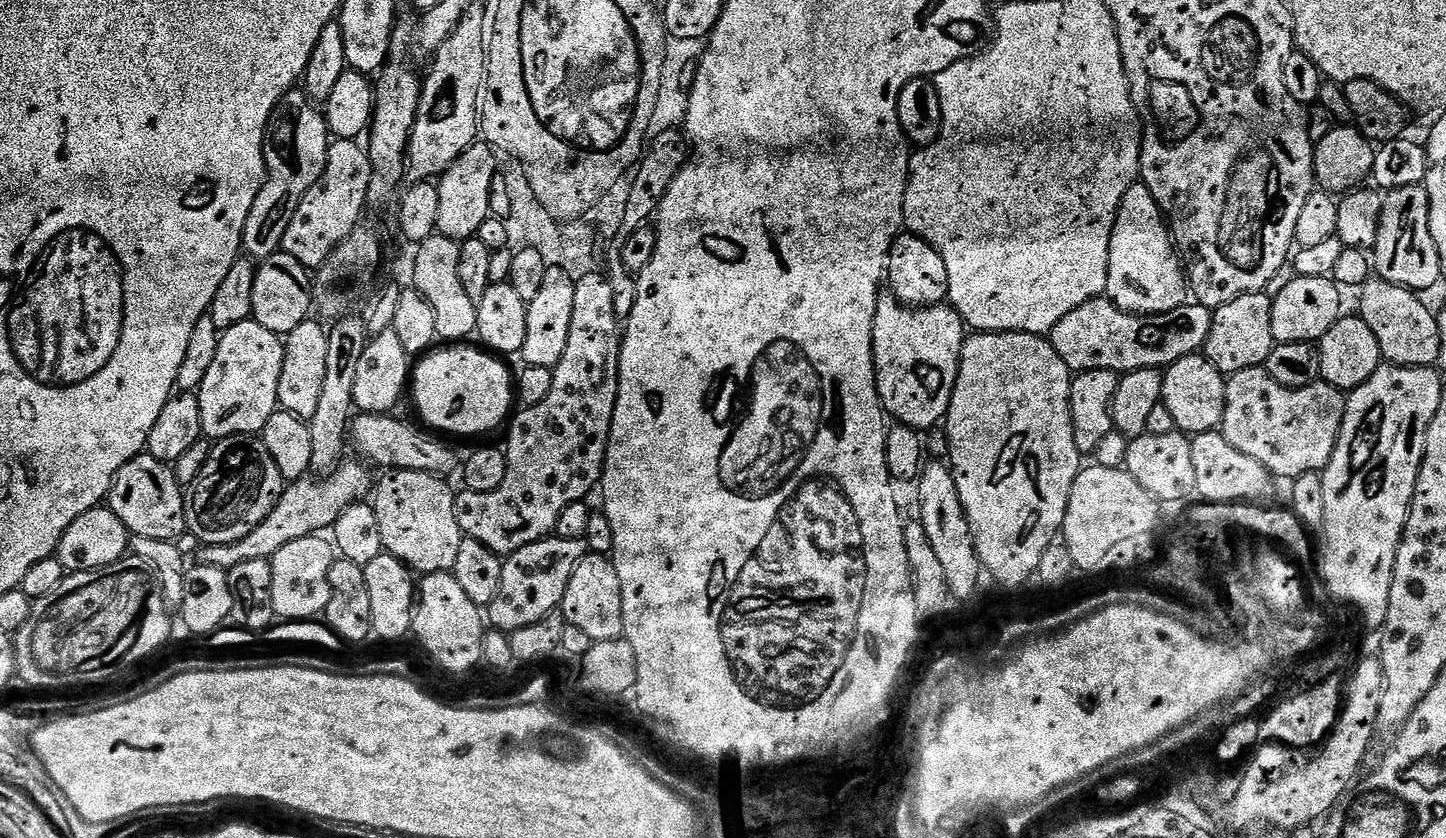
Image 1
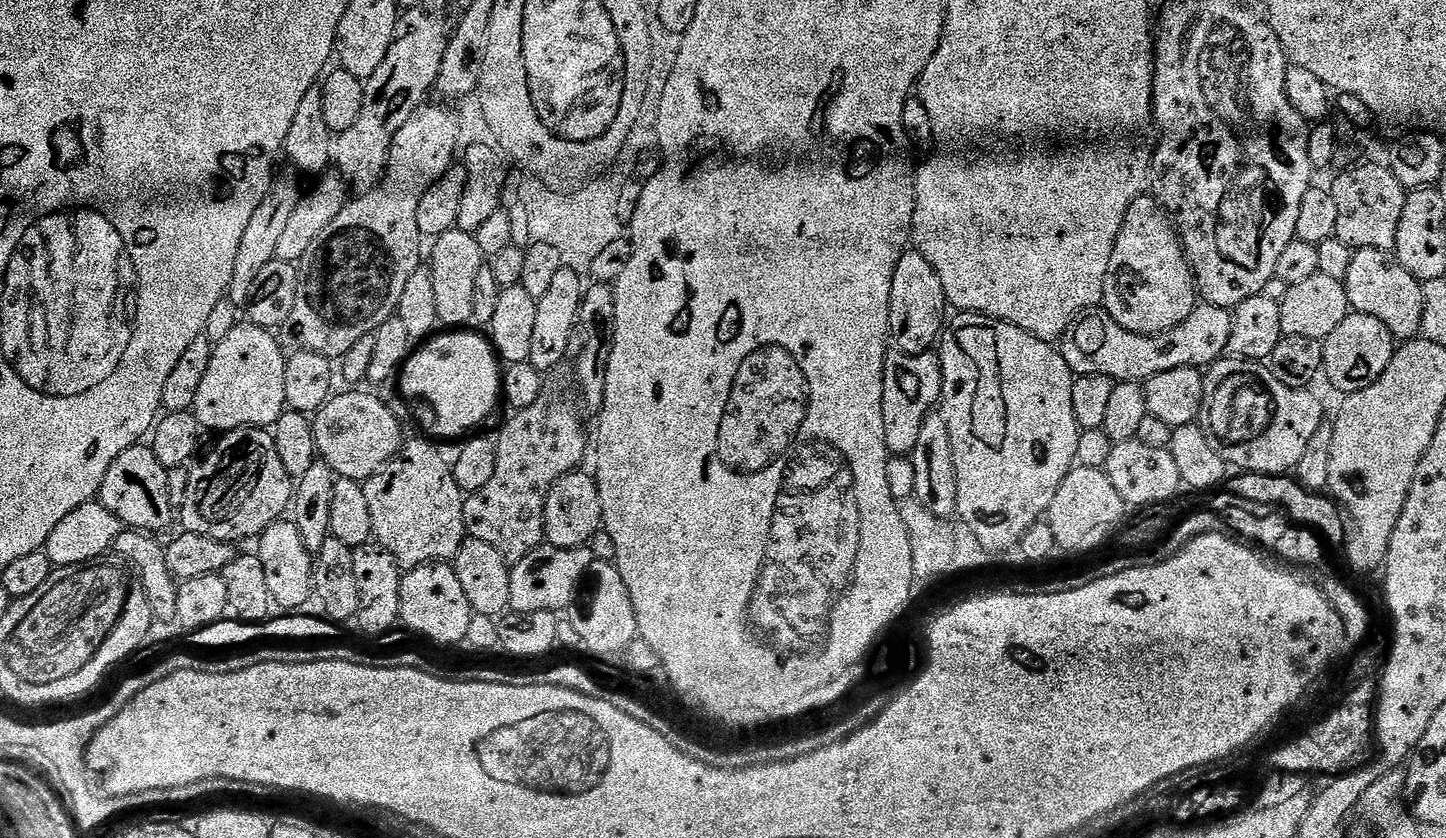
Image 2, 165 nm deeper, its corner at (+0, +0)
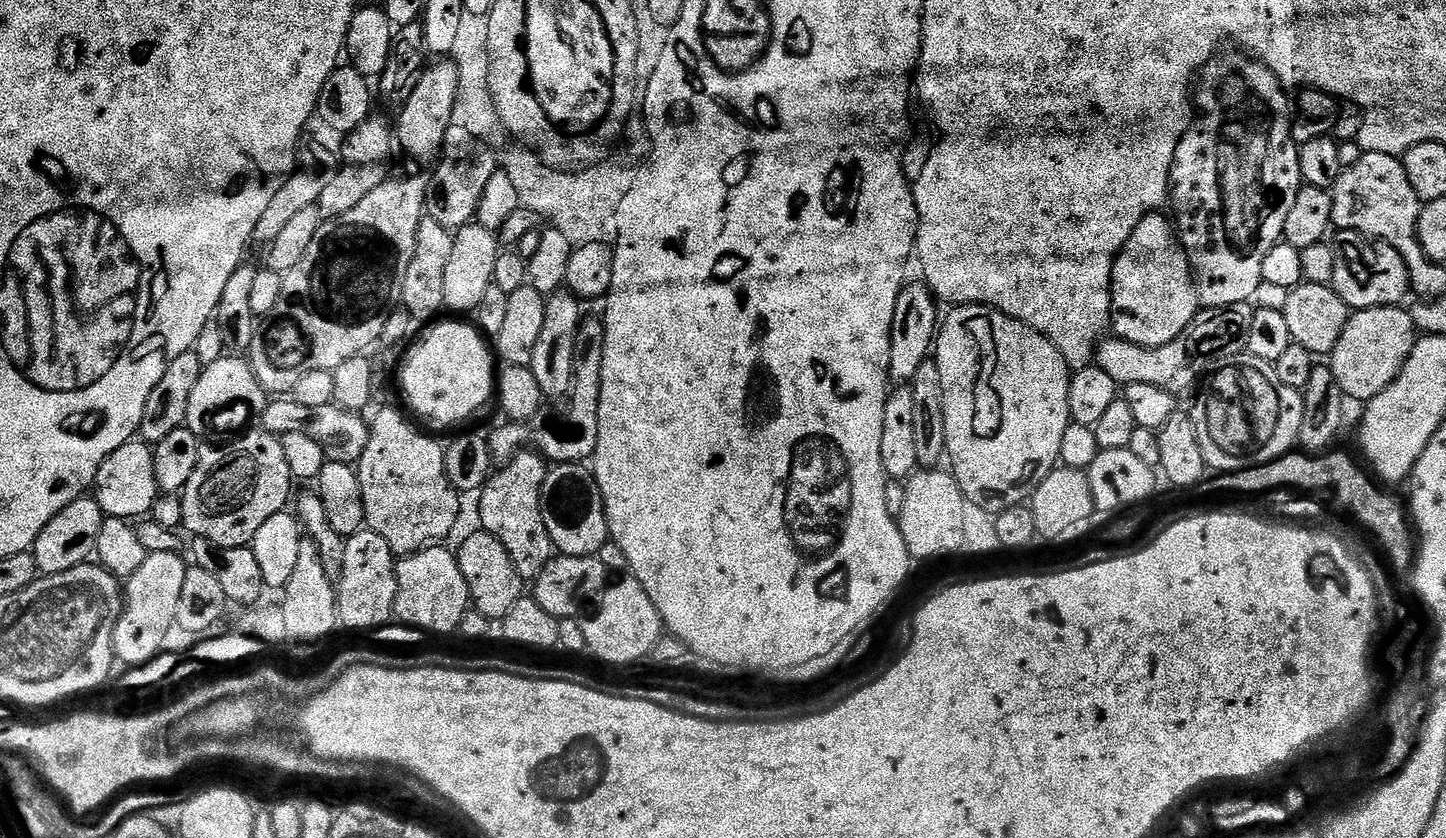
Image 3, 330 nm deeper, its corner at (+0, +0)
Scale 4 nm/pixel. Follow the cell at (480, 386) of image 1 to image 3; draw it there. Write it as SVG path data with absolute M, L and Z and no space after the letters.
M448 320L445 324L433 323L408 348L408 356L403 357L398 368L398 384L404 387L404 396L408 404L420 416L433 420L436 424L460 424L468 420L488 399L494 396L493 353L484 343L485 337L471 323L455 324Z

